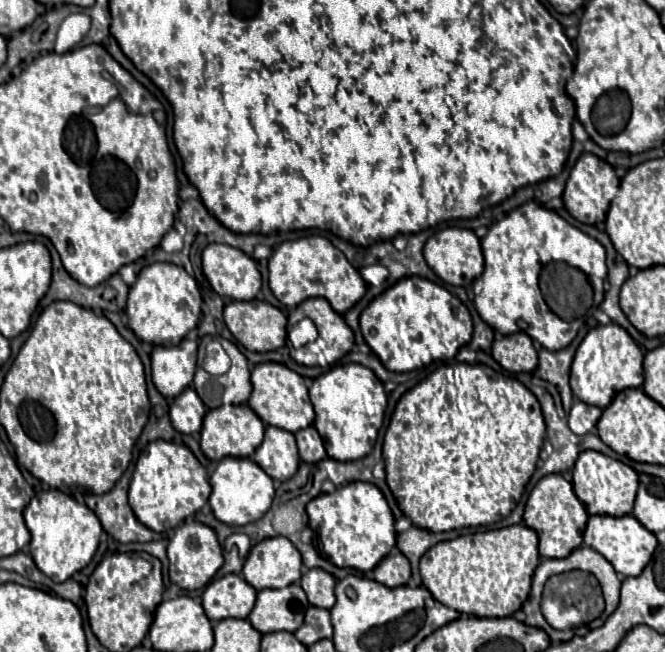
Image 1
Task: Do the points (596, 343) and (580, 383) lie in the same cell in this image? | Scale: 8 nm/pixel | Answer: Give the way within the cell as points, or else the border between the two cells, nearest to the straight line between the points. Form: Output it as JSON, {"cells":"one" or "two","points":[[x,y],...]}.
{"cells":"one","points":[[587,352],[579,369]]}

